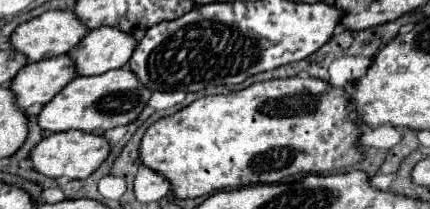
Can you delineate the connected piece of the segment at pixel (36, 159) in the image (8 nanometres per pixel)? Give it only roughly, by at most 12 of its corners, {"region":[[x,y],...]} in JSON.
{"region":[[47,134],[29,152],[33,170],[81,180],[109,154],[103,136]]}

